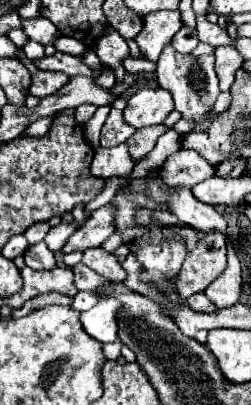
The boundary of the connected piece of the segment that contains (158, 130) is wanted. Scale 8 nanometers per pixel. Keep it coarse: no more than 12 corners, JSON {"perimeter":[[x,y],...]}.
{"perimeter":[[140,128],[128,138],[132,160],[144,158],[168,128]]}

